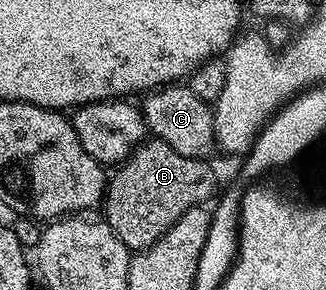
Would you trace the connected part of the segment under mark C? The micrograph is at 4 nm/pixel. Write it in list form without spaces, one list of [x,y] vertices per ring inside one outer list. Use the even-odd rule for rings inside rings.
[[[185,84],[160,86],[159,89],[150,91],[143,100],[141,109],[148,131],[158,141],[169,144],[173,152],[181,152],[181,156],[190,158],[206,159],[207,153],[211,149],[213,151],[216,149],[212,107],[206,102],[197,100],[197,96],[193,96],[188,86]]]

